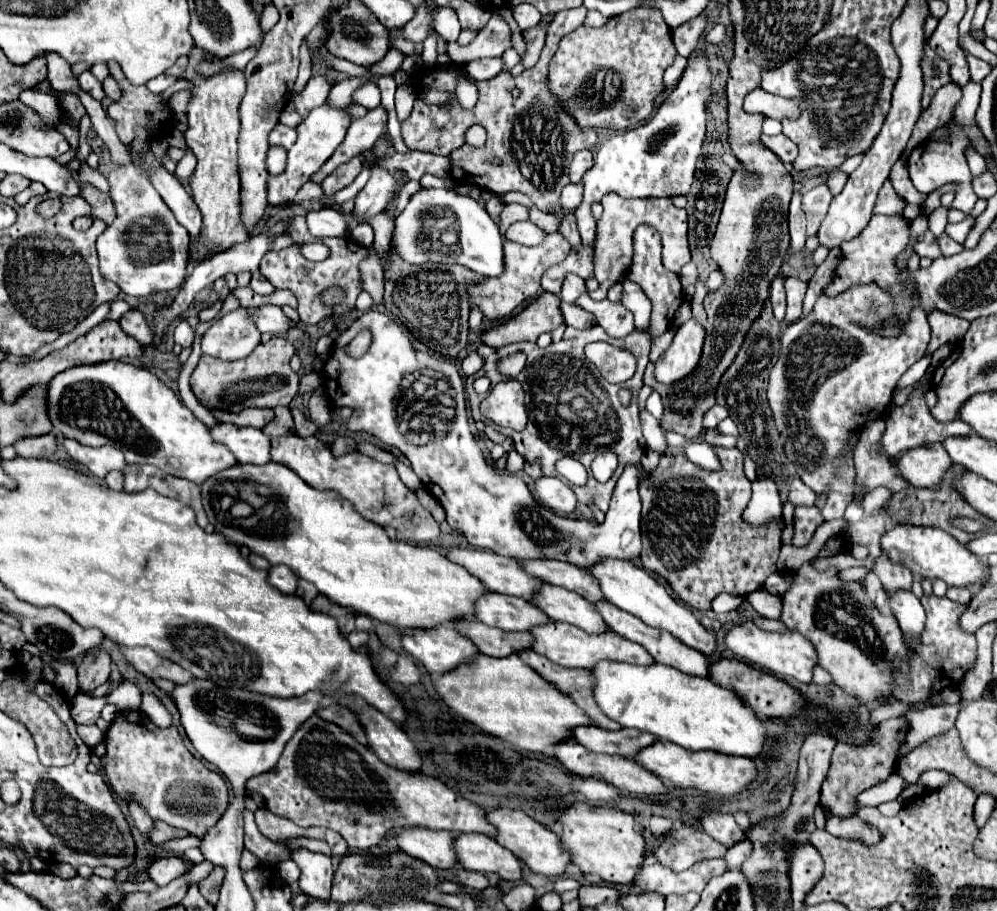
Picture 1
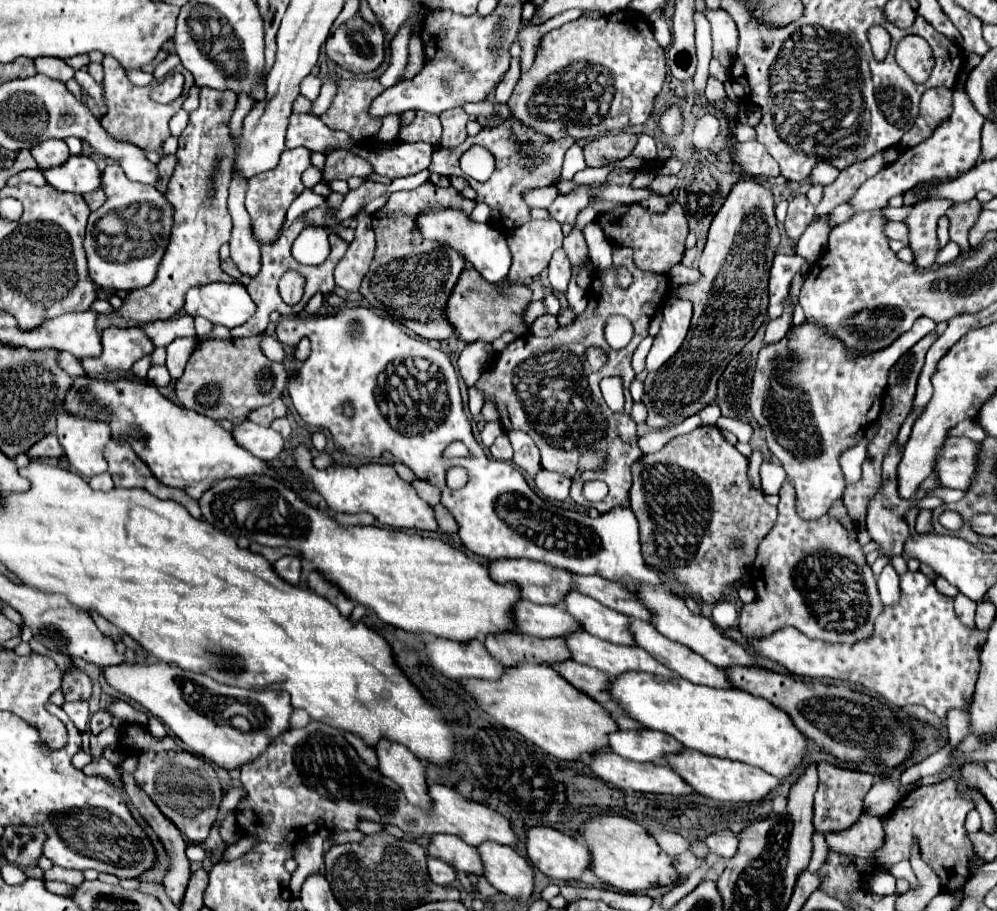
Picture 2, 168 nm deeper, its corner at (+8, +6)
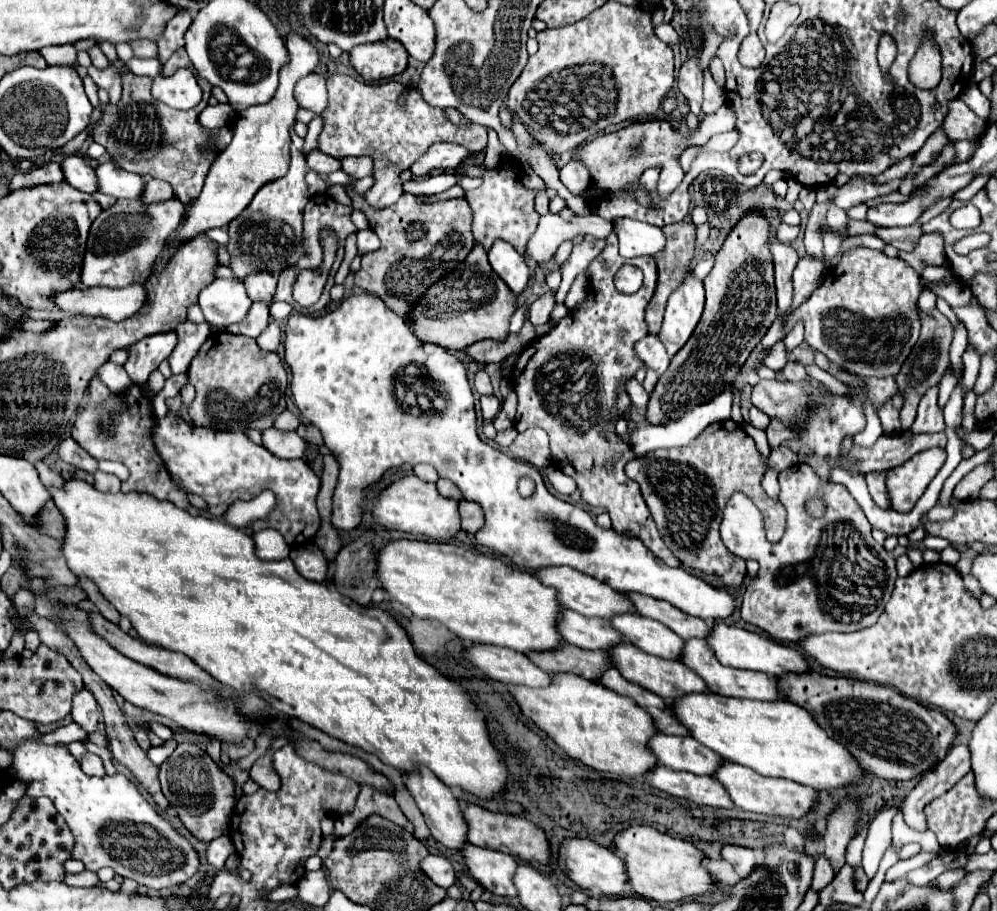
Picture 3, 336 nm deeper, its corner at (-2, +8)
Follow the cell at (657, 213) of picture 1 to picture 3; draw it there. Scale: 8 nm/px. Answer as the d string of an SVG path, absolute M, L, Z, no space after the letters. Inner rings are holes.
M681 221L681 223L673 223L673 225L663 227L663 235L667 239L667 245L663 247L663 251L653 255L653 259L657 263L657 271L659 271L659 281L657 281L655 295L653 295L653 299L651 299L651 303L647 305L647 311L645 311L645 319L647 319L651 335L659 333L659 327L663 323L663 313L665 313L665 307L667 307L667 299L675 291L675 287L679 287L683 283L687 271L691 269L693 251L695 251L695 233L697 233L697 227L691 221L689 223Z

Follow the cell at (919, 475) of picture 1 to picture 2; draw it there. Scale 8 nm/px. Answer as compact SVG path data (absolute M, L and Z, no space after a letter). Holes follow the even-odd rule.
M949 437L937 461L937 477L943 487L969 489L977 473L977 455L981 443L965 437Z

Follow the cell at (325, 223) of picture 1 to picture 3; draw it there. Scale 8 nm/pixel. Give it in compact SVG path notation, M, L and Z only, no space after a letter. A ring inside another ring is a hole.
M371 229L359 231L357 233L357 249L359 249L361 255L377 251L379 249L379 237L375 235L375 231L371 231Z

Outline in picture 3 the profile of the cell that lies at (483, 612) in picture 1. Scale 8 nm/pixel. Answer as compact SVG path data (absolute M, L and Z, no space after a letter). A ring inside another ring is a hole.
M563 609L557 621L557 631L565 643L583 647L583 649L607 649L623 641L623 637L611 627L607 619L585 617L577 611Z

